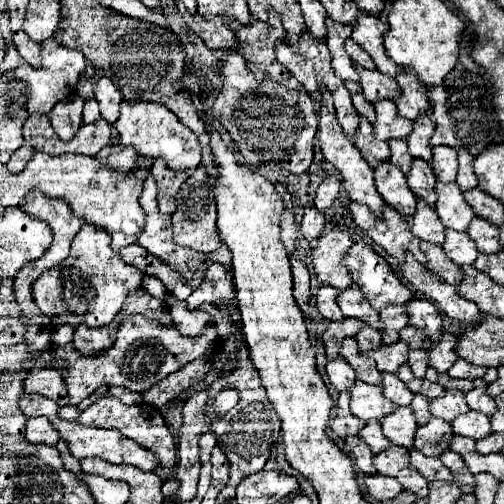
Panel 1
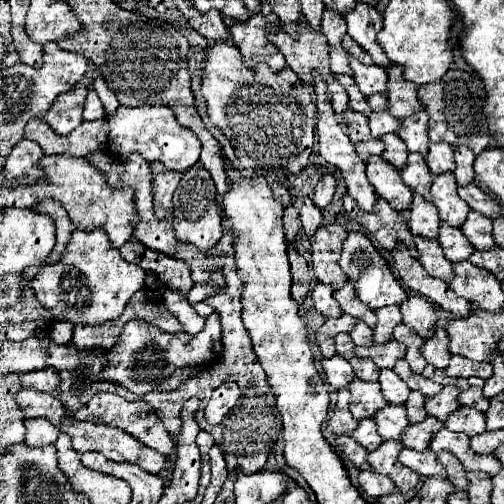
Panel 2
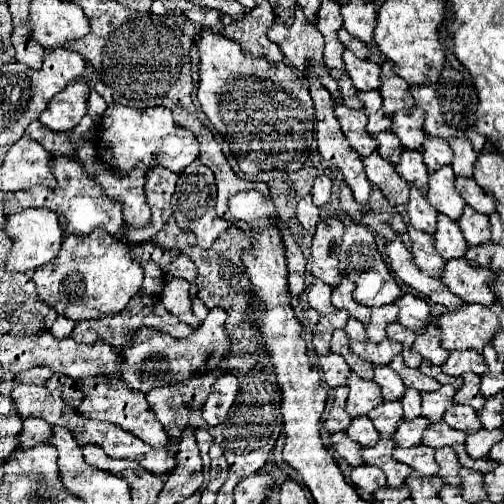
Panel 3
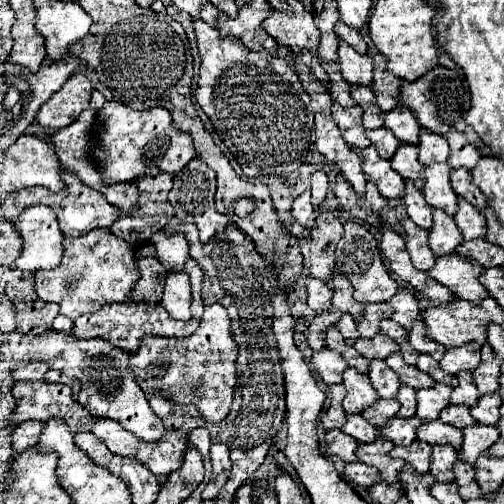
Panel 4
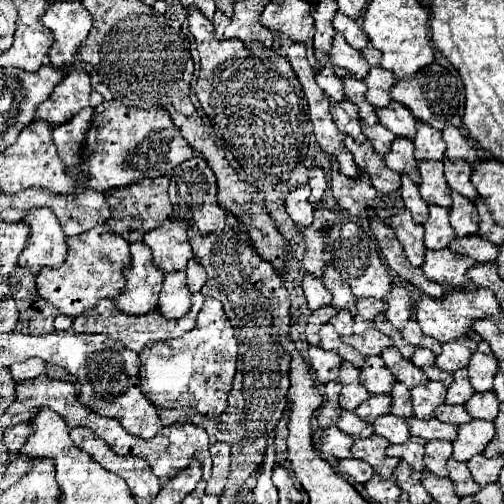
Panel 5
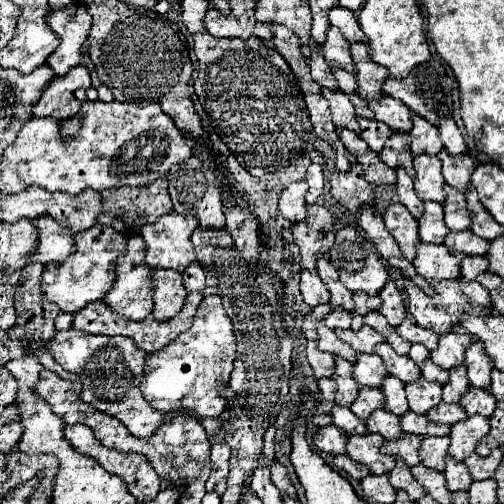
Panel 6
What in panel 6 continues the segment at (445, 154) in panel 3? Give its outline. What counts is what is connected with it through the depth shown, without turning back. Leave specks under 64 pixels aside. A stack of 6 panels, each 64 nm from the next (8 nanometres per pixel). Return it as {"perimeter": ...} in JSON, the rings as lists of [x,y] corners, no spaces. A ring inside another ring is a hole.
{"perimeter":[[[412,114],[412,130],[410,130],[410,138],[412,138],[412,154],[438,154],[442,148],[440,136],[438,136],[438,128],[428,124],[428,120],[424,120],[422,116]]]}

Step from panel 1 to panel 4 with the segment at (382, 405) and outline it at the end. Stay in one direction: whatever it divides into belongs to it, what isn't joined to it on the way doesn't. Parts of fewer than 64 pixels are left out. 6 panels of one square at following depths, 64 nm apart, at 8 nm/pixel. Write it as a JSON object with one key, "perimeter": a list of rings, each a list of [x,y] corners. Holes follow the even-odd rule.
{"perimeter":[[[350,366],[344,370],[344,382],[342,384],[346,386],[346,398],[342,400],[342,408],[346,412],[358,414],[378,398],[378,394],[374,392],[374,388],[368,382],[368,376],[356,372]]]}

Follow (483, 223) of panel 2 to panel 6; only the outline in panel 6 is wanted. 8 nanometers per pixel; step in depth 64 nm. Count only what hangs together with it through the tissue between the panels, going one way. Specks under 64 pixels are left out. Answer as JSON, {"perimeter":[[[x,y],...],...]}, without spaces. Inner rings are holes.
{"perimeter":[[[444,186],[446,200],[444,208],[444,222],[450,230],[468,230],[470,228],[470,214],[466,212],[466,198],[462,192],[456,192],[452,186]]]}

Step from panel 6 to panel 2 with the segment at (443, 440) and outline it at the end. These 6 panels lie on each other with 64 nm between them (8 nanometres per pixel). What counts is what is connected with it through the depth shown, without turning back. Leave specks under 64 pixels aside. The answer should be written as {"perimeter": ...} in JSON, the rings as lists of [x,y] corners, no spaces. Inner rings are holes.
{"perimeter":[[[442,450],[436,458],[446,468],[446,478],[452,482],[452,486],[456,490],[466,490],[468,488],[468,480],[466,480],[466,470],[462,468],[460,460],[452,452],[446,452],[446,450]]]}

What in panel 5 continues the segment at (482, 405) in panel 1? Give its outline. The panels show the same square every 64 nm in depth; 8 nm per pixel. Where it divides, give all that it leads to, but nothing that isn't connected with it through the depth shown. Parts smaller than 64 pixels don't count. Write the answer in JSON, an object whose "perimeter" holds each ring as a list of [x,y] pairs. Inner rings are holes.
{"perimeter":[[[460,368],[454,374],[454,382],[448,386],[446,390],[446,402],[448,404],[464,404],[470,400],[470,396],[474,394],[474,388],[468,380],[468,370]]]}

